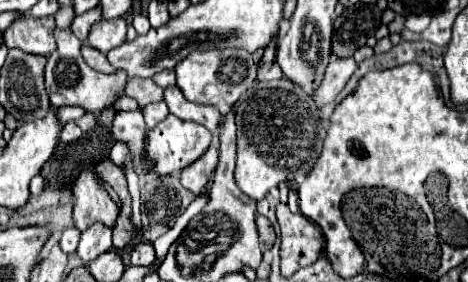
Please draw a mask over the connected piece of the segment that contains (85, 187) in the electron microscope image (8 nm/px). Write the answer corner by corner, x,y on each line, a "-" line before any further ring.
94,167
82,171
74,183
74,227
86,231
92,223
102,223
114,227
118,219
118,207
108,197
108,193
98,185
98,175

